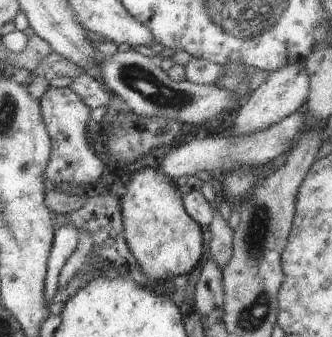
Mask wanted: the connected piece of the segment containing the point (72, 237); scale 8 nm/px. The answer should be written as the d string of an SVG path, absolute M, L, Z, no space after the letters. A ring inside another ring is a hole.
M63 224L54 232L54 240L48 254L48 270L44 278L44 303L51 306L57 293L59 274L78 242L78 230L72 224Z

